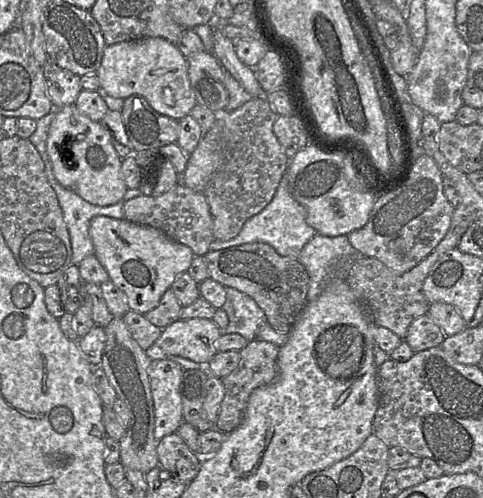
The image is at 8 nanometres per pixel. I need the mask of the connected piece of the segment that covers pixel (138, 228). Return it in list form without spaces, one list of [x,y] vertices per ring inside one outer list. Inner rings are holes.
[[[107,216],[94,217],[89,226],[94,255],[109,275],[109,280],[126,296],[130,310],[146,314],[158,306],[161,297],[179,274],[186,273],[194,254],[160,230]]]

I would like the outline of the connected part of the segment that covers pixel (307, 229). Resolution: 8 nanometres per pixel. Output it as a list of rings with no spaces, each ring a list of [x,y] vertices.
[[[286,170],[270,203],[261,212],[249,218],[236,237],[227,241],[214,240],[210,244],[210,251],[251,242],[264,242],[272,246],[281,256],[298,259],[303,247],[316,234],[317,231],[306,222],[306,209],[289,192]]]

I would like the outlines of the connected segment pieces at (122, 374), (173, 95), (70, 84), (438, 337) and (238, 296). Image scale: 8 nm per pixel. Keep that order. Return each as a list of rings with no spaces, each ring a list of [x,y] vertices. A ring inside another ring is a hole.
[[[114,317],[104,327],[105,347],[100,368],[104,371],[110,384],[116,391],[117,398],[125,403],[129,410],[129,426],[119,440],[120,463],[124,468],[139,470],[146,474],[159,465],[157,454],[158,442],[154,436],[155,413],[149,380],[151,359],[132,337],[122,317]]]
[[[144,37],[106,46],[96,76],[104,94],[126,99],[139,95],[158,113],[180,120],[197,104],[190,86],[186,57],[161,37]]]
[[[48,56],[43,70],[46,81],[46,93],[54,109],[74,104],[82,91],[80,76],[60,68]]]
[[[426,314],[415,319],[408,327],[405,341],[414,353],[441,346],[446,335]]]
[[[225,287],[226,300],[222,310],[227,313],[229,324],[222,333],[237,333],[248,342],[256,339],[258,327],[266,322],[266,315],[248,295],[235,288]]]

